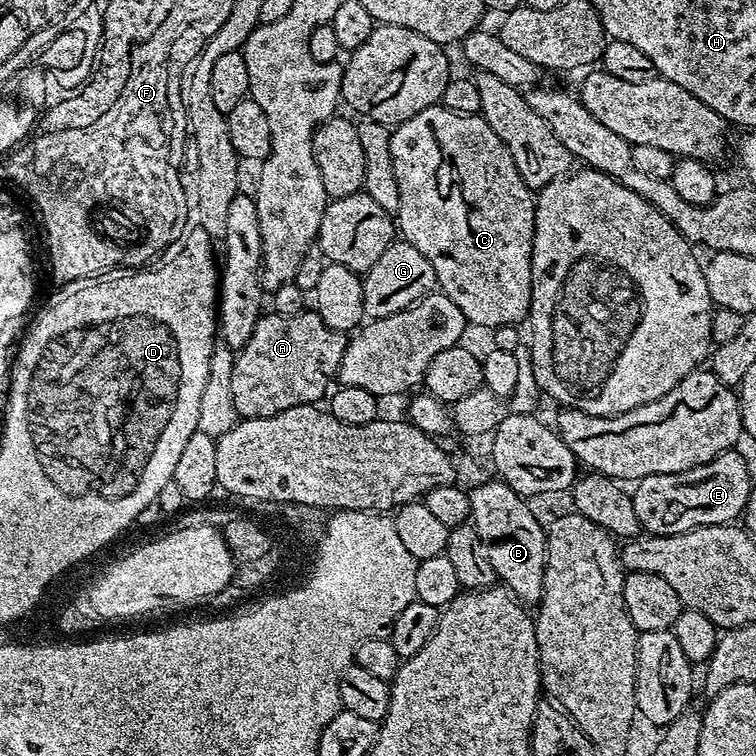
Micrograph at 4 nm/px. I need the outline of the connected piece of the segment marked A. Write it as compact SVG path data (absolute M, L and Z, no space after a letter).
M305 310L293 316L283 316L273 311L261 315L258 326L254 326L254 334L250 334L250 342L235 353L234 374L230 374L230 394L234 397L237 417L246 420L270 418L294 406L323 401L337 379L347 345L348 336L338 330L330 330L330 326L322 322L315 310Z

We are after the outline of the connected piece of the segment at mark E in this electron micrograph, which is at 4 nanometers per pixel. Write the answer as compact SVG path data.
M729 450L718 454L710 462L702 466L694 466L690 470L682 470L674 474L654 474L635 481L630 495L634 502L634 514L638 514L638 522L645 533L654 536L682 534L686 530L694 530L711 524L730 524L739 521L744 514L750 494L754 491L754 477L747 469L742 454Z

